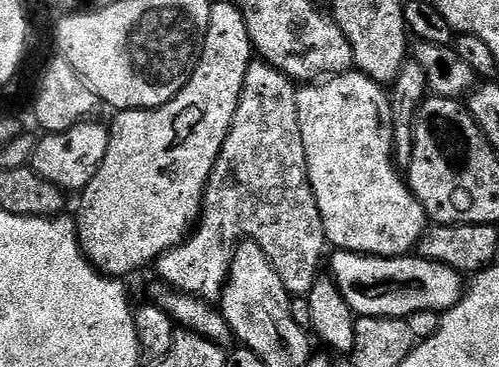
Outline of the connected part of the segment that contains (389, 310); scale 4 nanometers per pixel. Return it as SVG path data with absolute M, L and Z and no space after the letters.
M335 249L333 253L328 258L329 273L355 315L364 318L407 319L416 312L445 312L454 307L464 293L463 275L421 256L381 258L340 249Z

